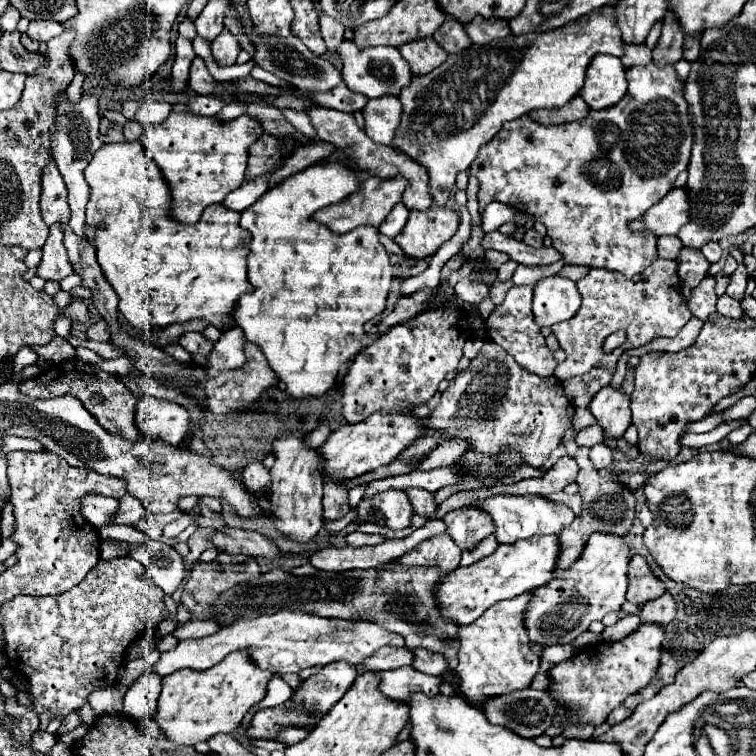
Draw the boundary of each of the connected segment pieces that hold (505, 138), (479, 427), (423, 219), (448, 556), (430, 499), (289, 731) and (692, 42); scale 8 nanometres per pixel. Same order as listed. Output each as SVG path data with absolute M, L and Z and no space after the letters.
M649 62L645 68L627 70L627 80L629 80L629 90L619 104L605 108L605 110L599 110L599 112L593 110L585 120L569 122L569 124L561 124L561 126L541 126L541 124L535 124L529 116L521 116L521 118L505 124L505 128L501 128L501 132L479 150L479 156L473 162L473 166L469 168L469 172L473 176L477 176L481 182L479 194L477 194L479 196L479 210L483 210L489 202L497 200L497 202L511 206L513 210L531 214L535 220L539 220L547 226L547 234L553 240L553 248L557 252L561 252L565 264L579 264L579 266L589 266L589 268L593 268L593 266L607 268L607 270L621 272L625 278L633 278L635 274L641 274L657 258L657 246L655 246L657 236L653 236L651 232L635 232L629 228L629 224L633 220L639 220L653 204L657 204L671 190L677 174L687 168L687 162L691 156L691 144L693 144L693 128L689 124L689 112L687 112L687 104L683 98L683 82L677 78L675 68L657 68L653 62Z
M485 342L477 358L471 360L471 366L449 382L437 408L419 422L423 428L439 432L445 440L467 440L471 452L489 454L497 460L501 452L517 450L525 464L540 468L551 450L559 446L565 430L571 426L573 414L575 408L563 394L557 378L531 374L501 346Z
M433 204L427 210L411 210L405 228L393 238L405 256L423 260L433 256L459 226L459 214L451 206Z
M445 532L421 542L411 552L403 554L401 558L397 558L397 564L401 564L403 570L413 566L437 566L443 572L451 572L459 566L459 560L461 550L457 548L457 544L453 544L451 536Z
M407 488L405 492L409 494L411 504L413 504L413 508L415 508L415 512L419 516L423 516L427 520L435 518L435 514L437 514L437 502L435 502L433 492L427 492L423 488Z
M285 728L285 730L281 730L281 736L279 736L277 740L279 740L279 742L283 742L283 744L287 744L287 746L291 746L291 744L301 742L307 734L309 734L309 730L301 732L299 728Z
M686 36L683 46L683 58L687 62L695 62L699 58L699 40L697 38L689 38Z

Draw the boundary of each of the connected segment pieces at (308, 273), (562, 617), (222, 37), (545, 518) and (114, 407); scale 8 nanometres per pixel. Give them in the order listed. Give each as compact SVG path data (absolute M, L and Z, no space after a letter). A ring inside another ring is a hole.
M343 164L311 166L293 174L273 190L267 190L253 208L241 212L241 228L251 234L251 242L247 244L247 280L255 290L239 298L233 318L245 332L245 338L257 344L265 354L283 390L293 398L323 396L335 384L341 366L361 352L363 326L385 310L385 300L393 282L393 266L379 242L379 232L375 228L355 228L345 236L337 236L323 224L311 220L317 210L339 204L345 196L353 194L357 184L355 174Z
M595 532L573 566L565 570L557 568L555 578L549 584L533 590L533 596L523 612L529 642L543 648L553 644L571 644L593 620L601 620L609 612L619 612L625 604L627 568L629 548L625 538ZM553 618L557 620L553 622Z
M223 30L217 36L217 40L211 44L211 50L213 50L213 56L215 56L217 64L231 66L231 64L235 64L235 58L241 52L241 46L239 46L237 36L233 36L231 32Z
M497 494L487 500L475 500L469 506L487 512L495 524L495 538L499 544L515 544L517 540L525 540L531 536L545 536L545 534L559 534L561 528L573 522L575 514L571 508L553 504L543 496L511 496L511 494Z
M67 360L55 366L49 366L49 370L45 374L39 374L35 380L23 380L19 386L19 392L33 398L33 400L47 400L47 398L57 398L57 396L75 396L77 400L81 400L81 404L97 418L97 422L115 436L121 436L125 440L131 442L139 442L141 440L141 430L135 426L135 406L139 402L139 396L135 396L123 382L119 382L117 378L113 378L113 374L107 374L99 368L93 368L91 364L83 362L83 360Z

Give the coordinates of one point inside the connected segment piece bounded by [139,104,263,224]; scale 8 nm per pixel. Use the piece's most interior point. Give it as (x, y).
(202, 160)

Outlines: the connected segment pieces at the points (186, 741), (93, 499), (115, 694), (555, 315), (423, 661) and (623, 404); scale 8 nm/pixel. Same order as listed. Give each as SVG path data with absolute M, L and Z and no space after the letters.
M233 652L205 672L175 672L173 676L165 676L161 682L163 688L153 720L157 722L161 734L177 746L193 746L221 732L231 734L251 706L265 698L271 676L271 672L257 668L245 652Z
M85 494L81 498L81 514L93 526L109 526L111 516L119 508L119 502L103 494Z
M117 684L113 688L105 688L103 692L93 692L93 696L89 696L89 706L97 714L111 714L111 716L121 714L125 692L127 692L127 688L123 684Z
M561 276L541 278L533 294L533 314L539 328L565 322L577 314L581 306L581 294L573 280Z
M421 648L413 650L413 664L411 666L419 672L433 674L433 676L441 676L449 668L447 660L443 656L437 656L437 654L433 654L429 650L421 650Z
M611 386L601 388L601 392L593 396L593 400L589 402L589 412L603 428L605 440L621 438L631 424L629 400L621 390L615 390Z

